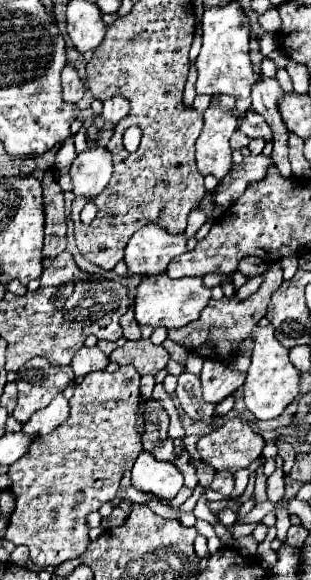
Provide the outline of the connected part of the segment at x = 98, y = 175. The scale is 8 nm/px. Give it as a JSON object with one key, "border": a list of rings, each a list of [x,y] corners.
{"border":[[[95,147],[79,153],[71,167],[73,193],[85,197],[99,195],[107,187],[111,173],[113,173],[113,163],[107,149]]]}

